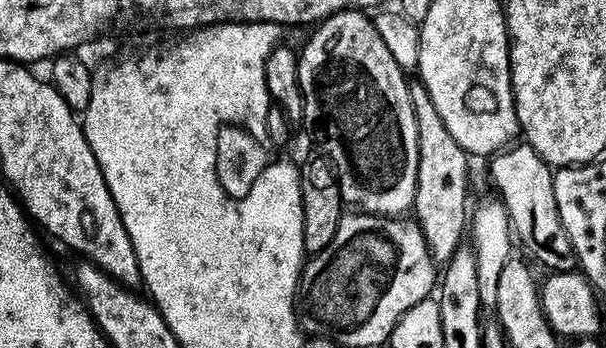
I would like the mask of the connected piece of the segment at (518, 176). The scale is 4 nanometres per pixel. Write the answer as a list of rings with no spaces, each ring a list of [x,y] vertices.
[[[524,142],[514,143],[498,151],[488,164],[489,172],[493,175],[493,184],[497,187],[496,195],[505,206],[510,227],[518,243],[522,243],[541,265],[549,268],[548,271],[574,271],[578,267],[577,255],[562,228],[559,206],[555,206],[554,169],[545,163],[530,144]]]

